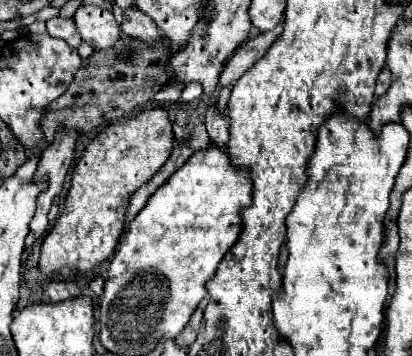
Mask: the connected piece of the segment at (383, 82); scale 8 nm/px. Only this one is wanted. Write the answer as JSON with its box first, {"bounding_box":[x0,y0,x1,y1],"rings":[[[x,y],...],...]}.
{"bounding_box":[375,66,391,96],"rings":[[[385,66],[385,68],[381,70],[381,74],[379,74],[379,78],[377,78],[375,96],[379,96],[379,94],[385,94],[385,92],[387,92],[387,88],[389,88],[389,82],[391,82],[391,72],[389,72],[389,68]]]}

